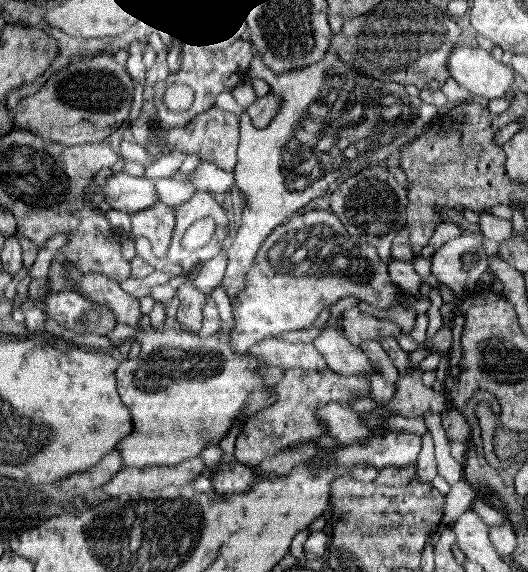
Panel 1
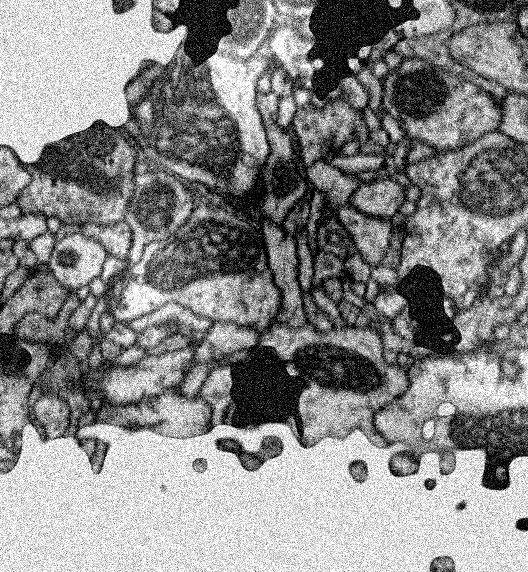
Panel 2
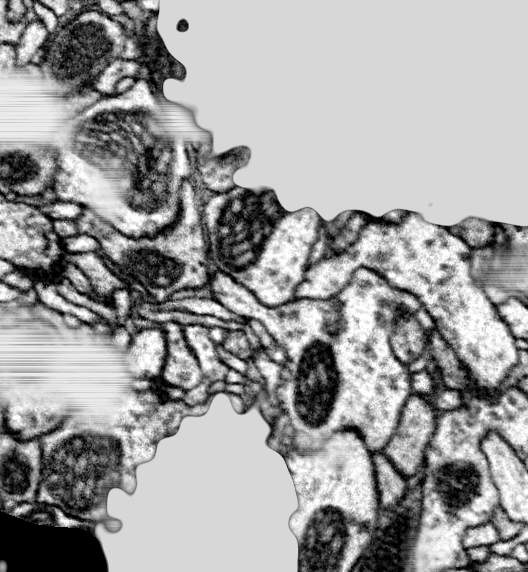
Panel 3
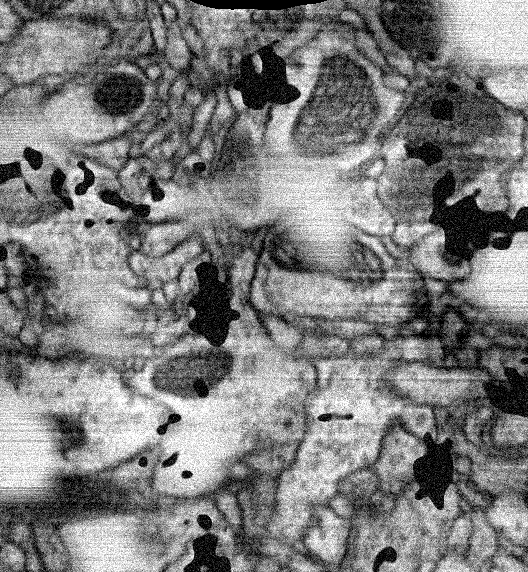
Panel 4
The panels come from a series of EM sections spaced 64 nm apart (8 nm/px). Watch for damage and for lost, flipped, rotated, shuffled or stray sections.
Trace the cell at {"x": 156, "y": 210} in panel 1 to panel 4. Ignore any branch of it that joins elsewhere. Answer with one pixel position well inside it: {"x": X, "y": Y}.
{"x": 162, "y": 238}

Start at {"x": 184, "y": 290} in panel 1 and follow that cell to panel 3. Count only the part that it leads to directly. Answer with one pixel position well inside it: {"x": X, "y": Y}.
{"x": 237, "y": 341}

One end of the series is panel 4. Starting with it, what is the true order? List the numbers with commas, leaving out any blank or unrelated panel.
4, 3, 2, 1

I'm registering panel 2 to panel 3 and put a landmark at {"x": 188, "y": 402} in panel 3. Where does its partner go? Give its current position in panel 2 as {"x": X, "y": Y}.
{"x": 398, "y": 257}

